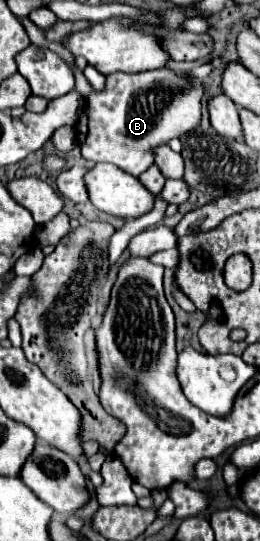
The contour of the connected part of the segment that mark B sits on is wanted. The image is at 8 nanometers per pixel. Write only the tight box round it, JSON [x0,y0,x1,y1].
[20,17,204,177]

